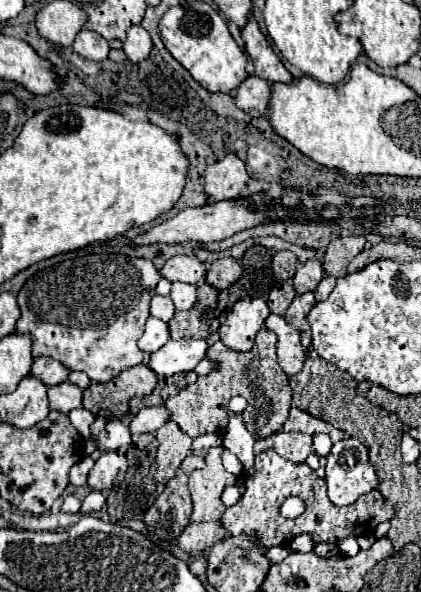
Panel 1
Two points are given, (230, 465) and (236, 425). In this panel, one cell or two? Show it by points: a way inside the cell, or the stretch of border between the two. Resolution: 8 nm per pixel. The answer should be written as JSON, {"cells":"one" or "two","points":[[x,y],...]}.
{"cells":"two","points":[[225,448],[234,453],[244,464],[242,475],[239,478]]}

